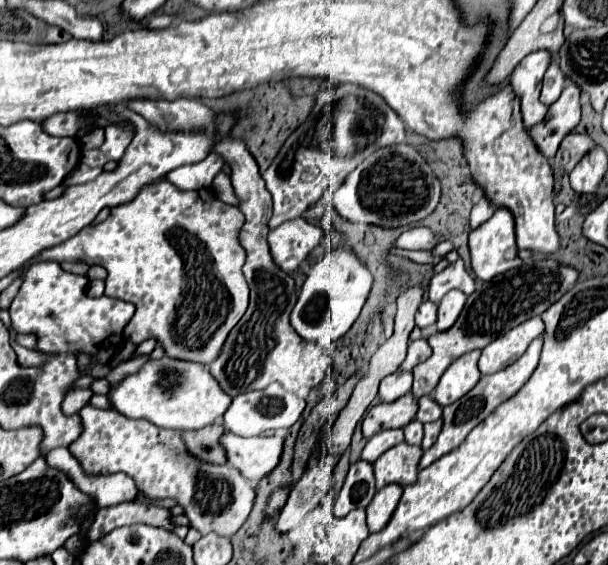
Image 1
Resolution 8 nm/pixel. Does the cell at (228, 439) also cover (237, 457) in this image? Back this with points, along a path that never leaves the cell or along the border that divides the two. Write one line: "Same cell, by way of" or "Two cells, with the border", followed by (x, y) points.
Same cell, by way of (233, 458)

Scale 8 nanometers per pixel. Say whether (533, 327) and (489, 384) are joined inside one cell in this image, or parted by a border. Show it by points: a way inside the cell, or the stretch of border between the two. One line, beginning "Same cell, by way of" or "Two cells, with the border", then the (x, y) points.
Two cells, with the border (483, 376), (497, 373), (508, 367), (508, 365), (515, 363), (527, 351), (530, 343), (536, 337), (545, 334)

